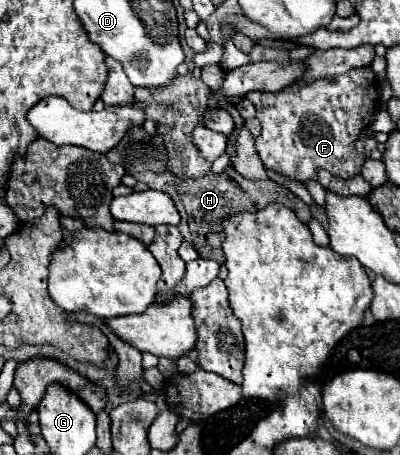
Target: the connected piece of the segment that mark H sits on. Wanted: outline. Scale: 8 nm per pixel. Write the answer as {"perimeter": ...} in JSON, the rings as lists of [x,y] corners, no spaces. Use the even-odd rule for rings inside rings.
{"perimeter":[[[228,165],[222,173],[212,173],[198,177],[198,179],[178,179],[176,181],[176,189],[178,189],[178,197],[188,213],[188,225],[190,225],[190,233],[192,233],[192,243],[198,251],[198,255],[202,259],[214,259],[218,263],[224,263],[224,253],[222,253],[222,219],[234,213],[242,213],[242,211],[260,211],[264,209],[268,203],[280,203],[288,209],[292,209],[296,213],[296,217],[302,223],[308,223],[312,219],[310,207],[298,199],[290,189],[274,183],[274,181],[250,181],[244,179],[242,175],[238,175],[232,165]]]}

